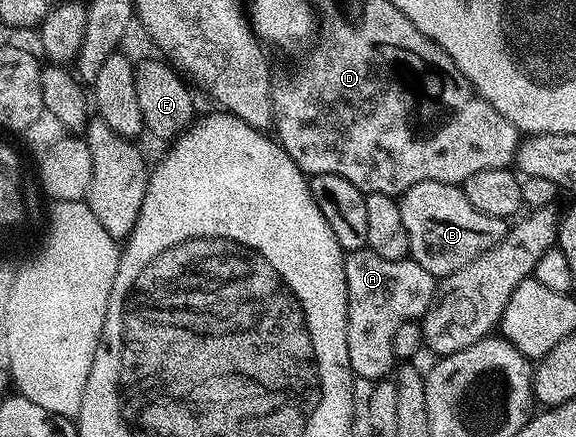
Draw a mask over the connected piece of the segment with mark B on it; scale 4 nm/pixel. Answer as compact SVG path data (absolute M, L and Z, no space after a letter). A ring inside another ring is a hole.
M428 181L416 185L401 196L400 206L404 217L404 229L408 229L409 258L415 259L428 273L445 277L456 273L462 266L492 249L507 235L507 220L488 217L480 213L463 193L461 186L452 183Z

